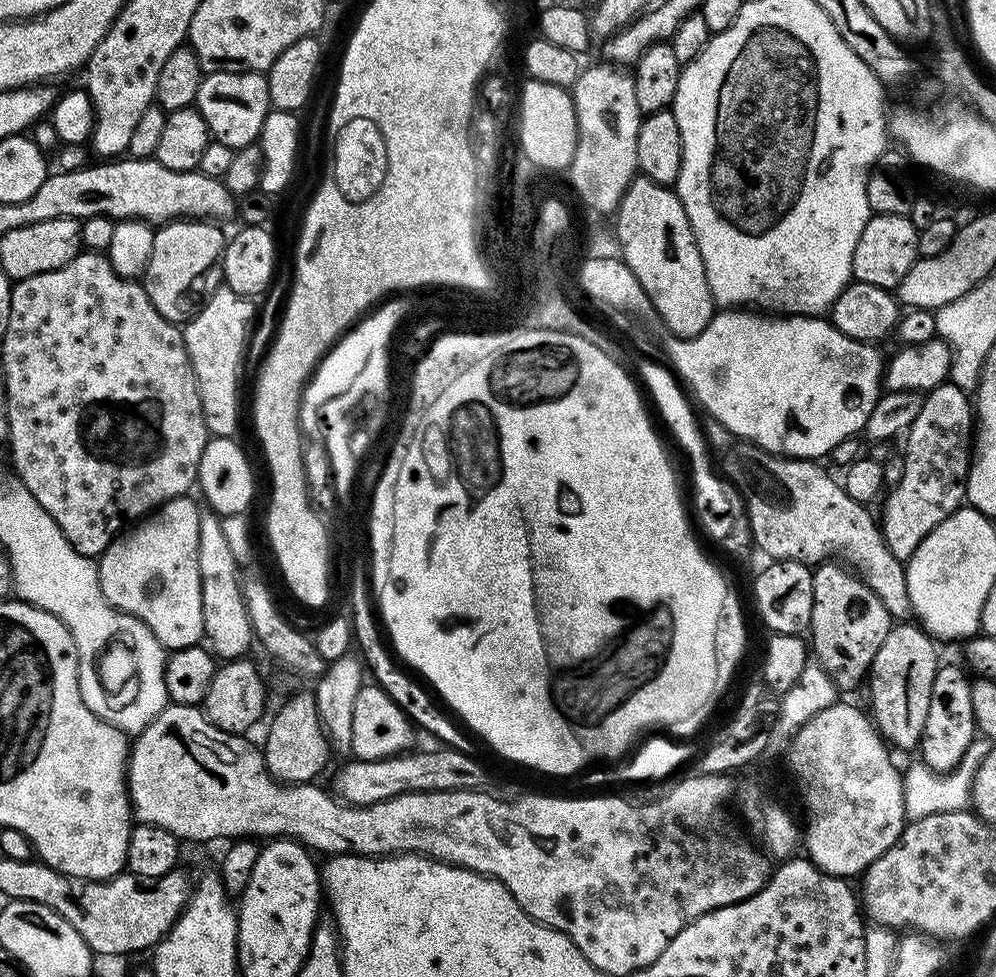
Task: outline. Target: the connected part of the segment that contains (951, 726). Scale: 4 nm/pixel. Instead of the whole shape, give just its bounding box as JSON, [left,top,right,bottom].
[919,664,978,772]

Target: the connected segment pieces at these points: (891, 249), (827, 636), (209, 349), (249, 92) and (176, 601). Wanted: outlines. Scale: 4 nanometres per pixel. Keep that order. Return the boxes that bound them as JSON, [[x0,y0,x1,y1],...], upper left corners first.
[[852,195,938,290],[810,562,894,689],[183,286,256,438],[194,70,268,149],[98,495,205,650]]

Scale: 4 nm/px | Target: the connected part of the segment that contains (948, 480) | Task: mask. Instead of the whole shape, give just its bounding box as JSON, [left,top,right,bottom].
[878,382,974,562]

